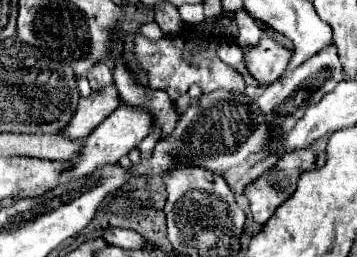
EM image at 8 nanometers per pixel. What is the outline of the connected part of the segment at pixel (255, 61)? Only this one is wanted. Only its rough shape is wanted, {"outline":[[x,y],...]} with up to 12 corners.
{"outline":[[262,35],[246,53],[250,75],[266,85],[284,73],[290,51]]}

